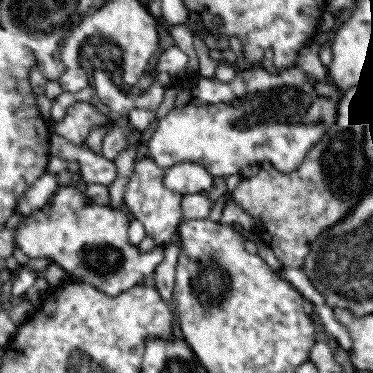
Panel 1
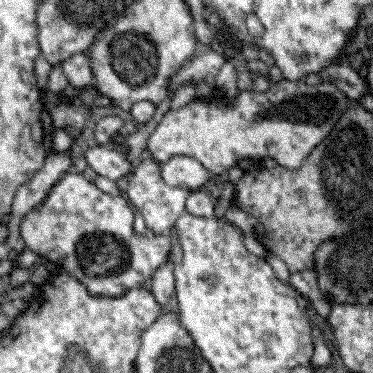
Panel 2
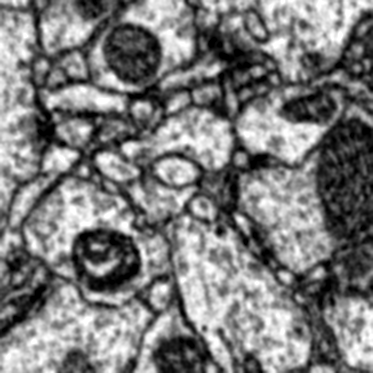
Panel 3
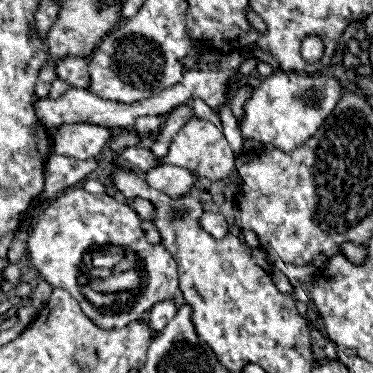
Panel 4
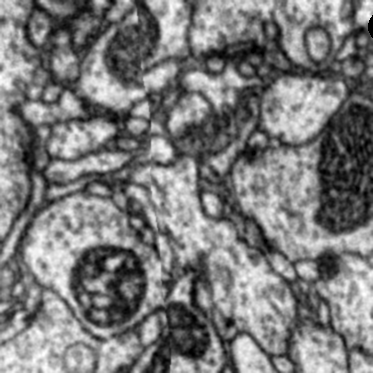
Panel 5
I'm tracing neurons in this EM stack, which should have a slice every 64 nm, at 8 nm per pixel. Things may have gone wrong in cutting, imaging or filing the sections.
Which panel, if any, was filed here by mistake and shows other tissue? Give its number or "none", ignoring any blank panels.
none

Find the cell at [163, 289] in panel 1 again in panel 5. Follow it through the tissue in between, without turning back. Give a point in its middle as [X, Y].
[150, 332]

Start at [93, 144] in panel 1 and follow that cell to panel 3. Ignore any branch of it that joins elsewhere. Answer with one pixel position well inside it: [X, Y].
[112, 128]

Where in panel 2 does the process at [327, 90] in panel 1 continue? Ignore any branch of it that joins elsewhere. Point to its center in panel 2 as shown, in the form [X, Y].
[371, 104]

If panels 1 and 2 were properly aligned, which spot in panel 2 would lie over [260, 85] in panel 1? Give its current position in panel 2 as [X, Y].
[294, 91]

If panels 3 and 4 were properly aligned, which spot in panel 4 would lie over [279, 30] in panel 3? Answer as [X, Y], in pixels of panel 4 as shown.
[273, 18]

